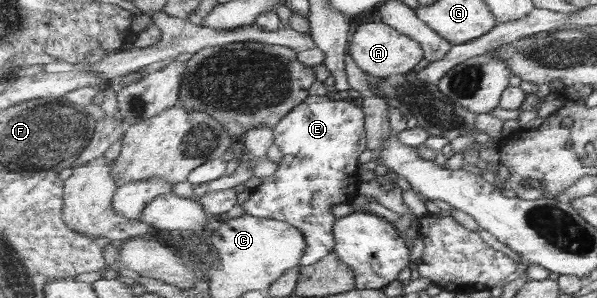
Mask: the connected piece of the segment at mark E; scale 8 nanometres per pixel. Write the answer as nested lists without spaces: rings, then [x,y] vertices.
[[[310,95],[274,127],[274,134],[274,144],[281,149],[283,154],[279,169],[275,175],[262,178],[261,183],[253,189],[250,198],[243,203],[242,207],[247,214],[286,221],[300,229],[307,244],[300,265],[301,267],[313,265],[333,252],[336,244],[334,228],[338,218],[331,211],[331,207],[339,203],[351,202],[357,195],[359,181],[356,179],[360,165],[359,159],[370,148],[366,115],[359,100],[340,99],[336,101],[325,95]]]

